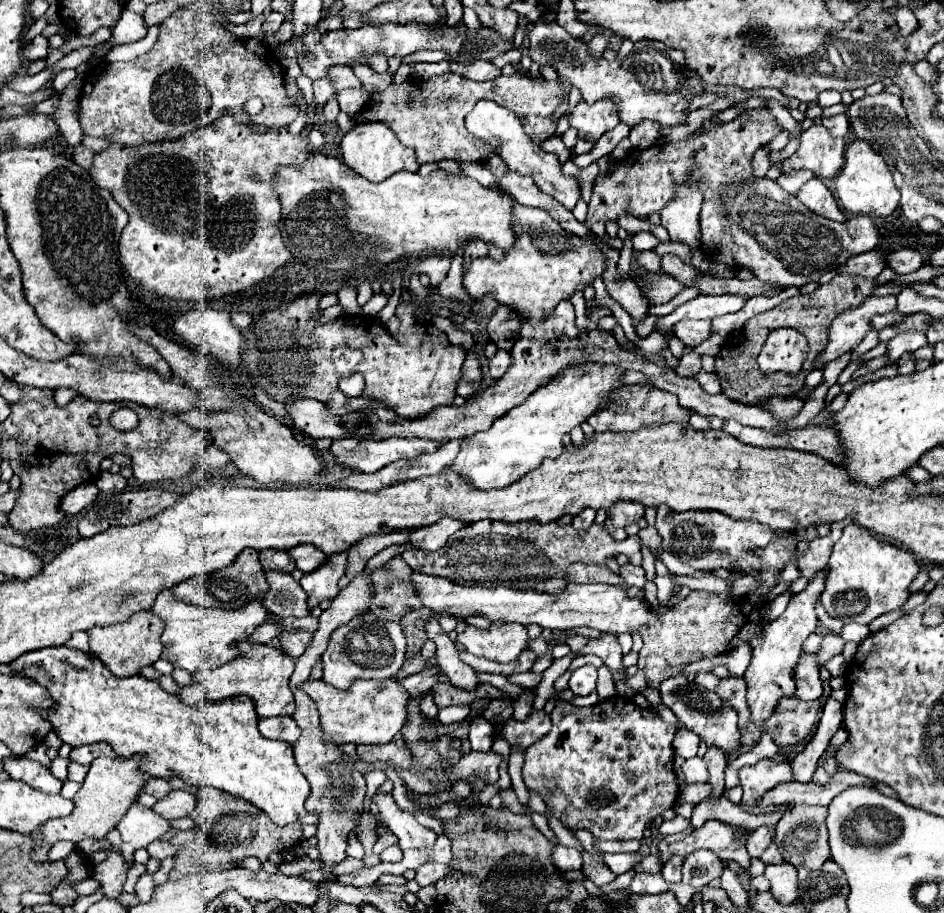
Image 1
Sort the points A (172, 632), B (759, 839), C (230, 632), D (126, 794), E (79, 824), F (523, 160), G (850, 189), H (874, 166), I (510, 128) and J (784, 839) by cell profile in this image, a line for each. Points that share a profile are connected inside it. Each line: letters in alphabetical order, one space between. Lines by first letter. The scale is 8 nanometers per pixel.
A C
B
D E
F I
G H
J

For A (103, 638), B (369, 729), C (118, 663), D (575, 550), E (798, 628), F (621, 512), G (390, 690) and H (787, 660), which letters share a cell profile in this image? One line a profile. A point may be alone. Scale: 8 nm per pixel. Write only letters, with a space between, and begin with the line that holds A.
A C
B G
D
E H
F

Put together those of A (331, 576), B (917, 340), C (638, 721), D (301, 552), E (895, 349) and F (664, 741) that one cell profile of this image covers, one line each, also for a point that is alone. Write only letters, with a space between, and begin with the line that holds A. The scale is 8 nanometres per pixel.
A
B E
C F
D

